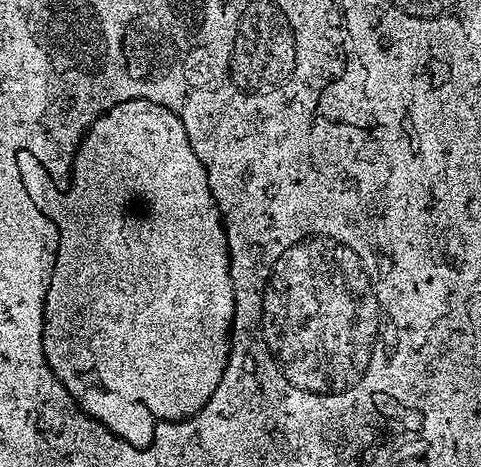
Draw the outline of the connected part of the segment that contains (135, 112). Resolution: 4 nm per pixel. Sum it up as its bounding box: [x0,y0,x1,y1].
[44,97,232,422]

